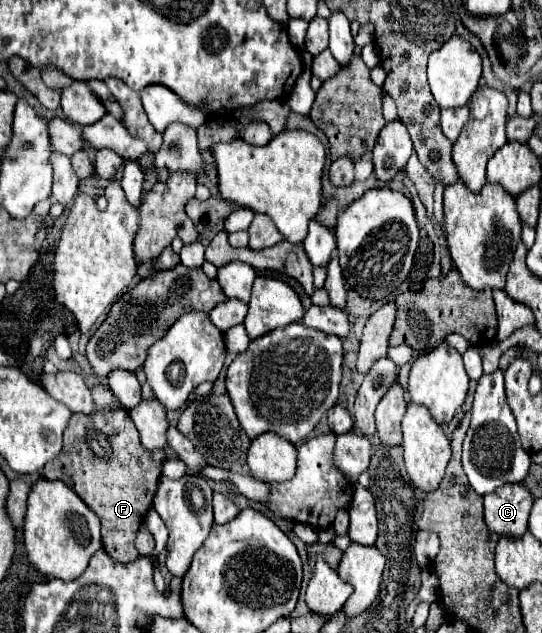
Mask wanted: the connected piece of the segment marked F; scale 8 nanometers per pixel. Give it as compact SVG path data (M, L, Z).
M124 409L94 411L90 415L74 413L66 427L62 453L44 467L44 477L66 481L98 515L104 551L118 563L132 563L140 557L134 539L152 507L162 461L164 451L142 449L138 429Z

